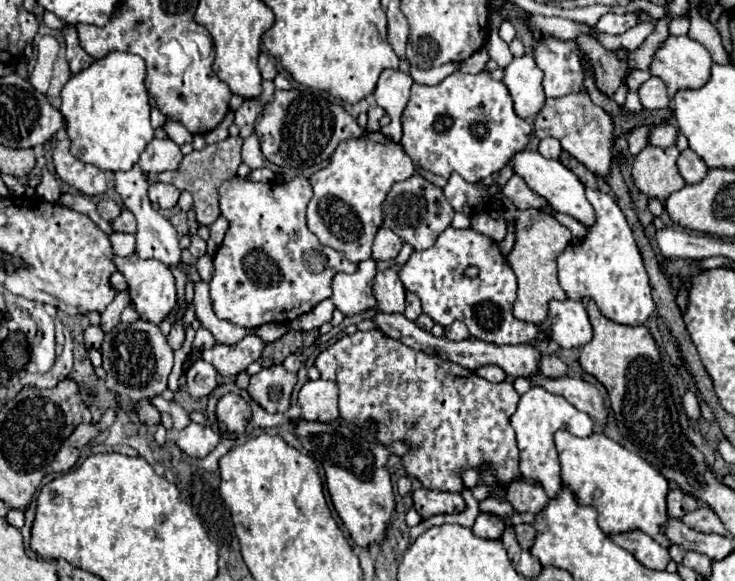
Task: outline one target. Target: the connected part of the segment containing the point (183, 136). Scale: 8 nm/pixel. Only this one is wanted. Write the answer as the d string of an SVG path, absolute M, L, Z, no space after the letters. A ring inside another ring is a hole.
M166 121L166 133L168 133L168 137L174 141L174 143L178 143L178 145L184 145L184 143L192 143L192 133L184 127L184 125L180 125L180 123L176 123L176 121Z

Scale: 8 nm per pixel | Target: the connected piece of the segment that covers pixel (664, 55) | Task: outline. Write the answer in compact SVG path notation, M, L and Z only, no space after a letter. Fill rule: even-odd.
M668 35L668 39L656 49L650 67L646 71L632 71L626 77L626 85L630 87L630 91L638 91L638 87L644 81L648 81L650 77L660 77L668 87L668 95L674 97L674 93L678 89L698 89L698 87L702 87L710 79L710 65L712 65L712 57L702 43L698 43L696 39L692 39L688 35L680 35L680 37Z

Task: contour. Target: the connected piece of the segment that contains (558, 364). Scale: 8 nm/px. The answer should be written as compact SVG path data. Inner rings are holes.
M542 355L540 373L548 379L558 379L568 373L568 365L564 361L560 361L556 355Z

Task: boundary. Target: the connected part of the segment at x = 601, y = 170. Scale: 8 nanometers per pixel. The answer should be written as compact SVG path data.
M586 93L566 95L560 99L546 99L546 105L542 107L542 111L536 117L534 133L538 139L544 139L544 137L558 139L562 149L566 149L572 157L576 157L582 165L586 165L592 173L596 173L600 177L610 175L612 161L624 163L622 153L618 153L616 145L614 145L612 117L602 107L594 105Z

